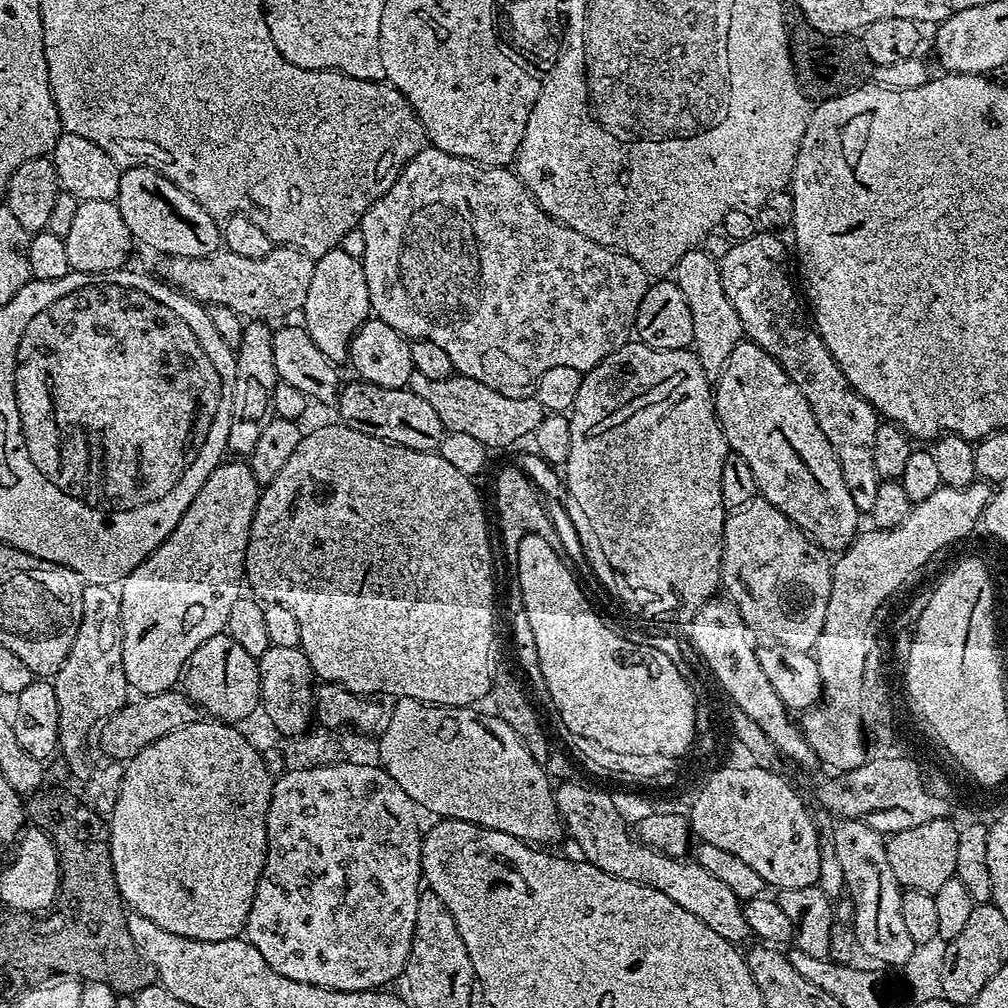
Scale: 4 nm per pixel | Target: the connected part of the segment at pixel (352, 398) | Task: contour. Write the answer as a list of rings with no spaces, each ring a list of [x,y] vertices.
[[[363,382],[355,383],[345,383],[338,393],[339,419],[349,428],[410,450],[434,452],[439,449],[446,435],[442,418],[438,418],[438,413],[425,400],[418,398],[411,388],[383,388]]]

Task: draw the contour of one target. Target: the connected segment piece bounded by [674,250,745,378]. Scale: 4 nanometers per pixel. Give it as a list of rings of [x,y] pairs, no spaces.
[[[704,250],[682,254],[674,269],[674,283],[682,290],[682,298],[686,298],[686,306],[690,306],[690,319],[694,321],[691,351],[696,353],[705,375],[715,378],[726,366],[726,358],[730,358],[734,346],[738,346],[745,335],[734,306],[730,306],[730,298],[726,298],[726,290],[722,290],[719,263],[700,251]]]

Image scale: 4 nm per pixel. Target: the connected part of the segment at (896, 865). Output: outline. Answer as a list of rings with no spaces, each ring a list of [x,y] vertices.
[[[948,818],[934,820],[911,827],[910,830],[896,832],[885,839],[886,862],[890,862],[890,870],[901,889],[935,894],[942,890],[947,880],[955,877],[960,828],[951,822]]]

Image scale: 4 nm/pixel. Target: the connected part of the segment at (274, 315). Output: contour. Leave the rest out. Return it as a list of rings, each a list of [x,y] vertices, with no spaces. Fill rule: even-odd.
[[[287,246],[273,247],[266,258],[242,258],[238,254],[221,250],[213,256],[182,258],[165,256],[159,261],[159,279],[184,293],[197,304],[224,306],[248,322],[283,321],[291,312],[299,313],[310,290],[310,278],[314,278],[316,260]]]

